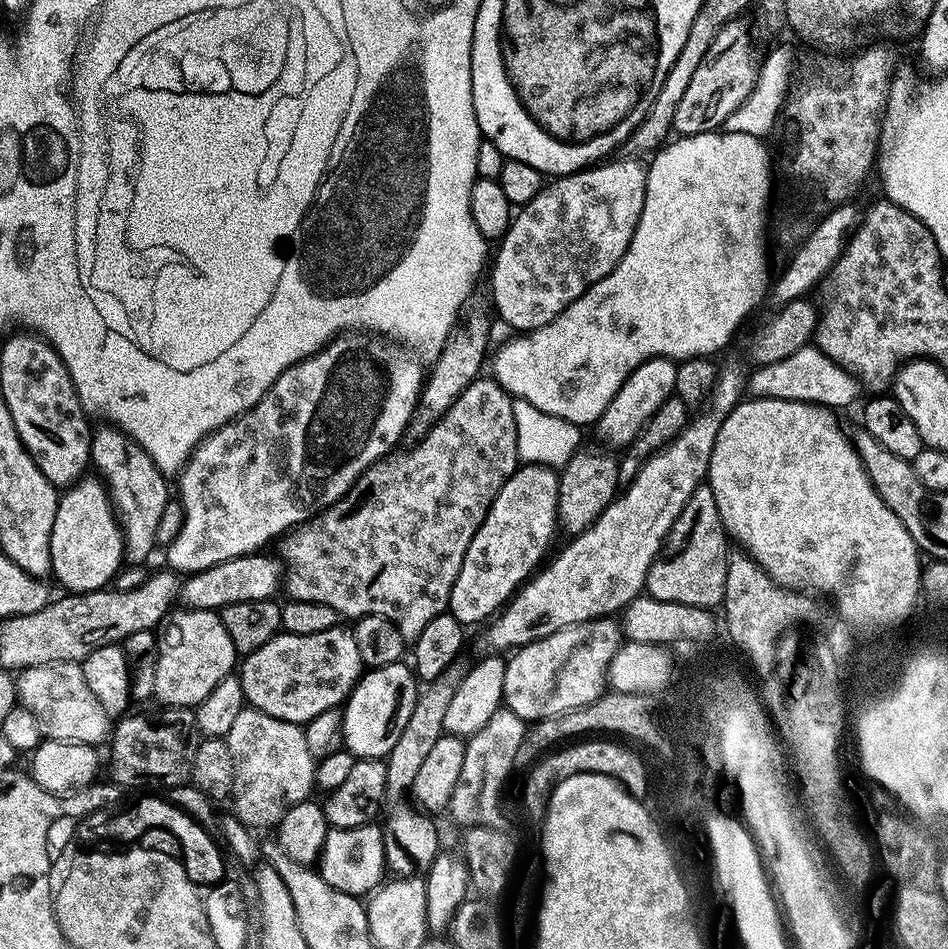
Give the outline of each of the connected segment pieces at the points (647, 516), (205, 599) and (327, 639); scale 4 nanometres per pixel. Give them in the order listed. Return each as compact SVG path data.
M732 360L719 367L716 376L716 382L712 388L712 393L708 397L705 406L699 409L689 419L686 427L675 436L675 438L667 444L666 447L660 448L650 459L641 463L638 474L617 496L616 498L602 511L601 516L591 524L590 527L585 529L582 533L575 535L569 542L571 542L548 566L547 564L539 569L526 583L522 584L519 590L513 595L508 604L506 604L503 610L487 625L489 626L486 632L486 642L491 647L489 648L494 652L508 652L515 650L522 645L529 644L532 641L541 640L542 637L548 637L552 633L556 633L560 629L564 629L568 625L580 624L582 621L603 619L613 615L614 610L621 611L627 607L627 604L632 600L635 600L638 595L645 589L647 585L647 578L650 566L659 556L660 549L663 548L664 540L668 536L668 532L671 530L674 522L678 518L678 514L685 508L686 502L689 501L690 494L693 490L700 486L700 481L703 481L707 477L710 454L713 453L714 442L717 440L718 430L721 428L722 422L725 418L736 408L737 404L741 401L741 398L746 392L746 371L739 364L738 361Z
M253 554L230 558L226 562L218 562L218 566L210 566L201 572L191 573L180 585L179 603L186 608L197 608L214 612L226 606L234 606L234 602L258 602L259 600L271 600L282 588L282 564L275 555Z
M347 627L322 630L322 634L281 631L266 646L243 657L238 668L245 701L270 718L305 725L322 710L341 707L365 671L358 646Z

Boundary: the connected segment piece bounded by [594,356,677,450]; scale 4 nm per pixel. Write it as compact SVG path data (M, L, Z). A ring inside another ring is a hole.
M653 356L652 359L639 364L629 374L626 382L622 382L618 394L614 394L610 406L606 406L606 410L594 425L594 431L605 440L605 442L603 441L605 445L611 446L613 449L627 449L628 445L632 443L632 439L638 434L638 430L642 430L642 426L646 426L646 422L654 414L654 410L658 410L658 406L662 406L662 402L666 402L666 398L675 393L676 366L677 361L670 360L667 356Z

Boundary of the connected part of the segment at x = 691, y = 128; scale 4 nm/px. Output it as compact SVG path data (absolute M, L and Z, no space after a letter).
M739 19L732 20L717 34L708 53L702 58L702 62L694 72L689 86L686 87L682 100L678 102L672 127L680 136L697 136L703 132L717 131L726 122L726 118L729 118L730 114L733 114L734 110L741 106L750 92L754 90L758 60L752 57L752 40L740 23Z

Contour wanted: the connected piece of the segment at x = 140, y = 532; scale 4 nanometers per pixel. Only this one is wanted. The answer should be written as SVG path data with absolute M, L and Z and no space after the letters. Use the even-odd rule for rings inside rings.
M115 426L97 427L90 442L90 464L104 481L108 489L108 498L112 502L120 529L124 532L124 554L129 561L144 562L157 547L156 534L162 510L166 510L170 493L169 477L154 466L154 458L134 442L134 438Z

